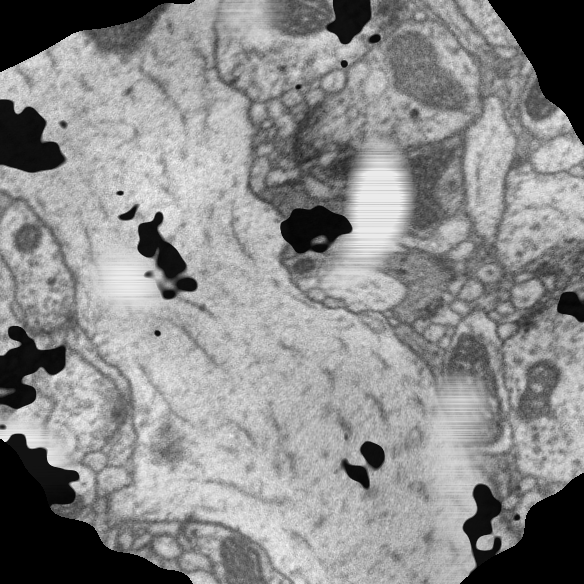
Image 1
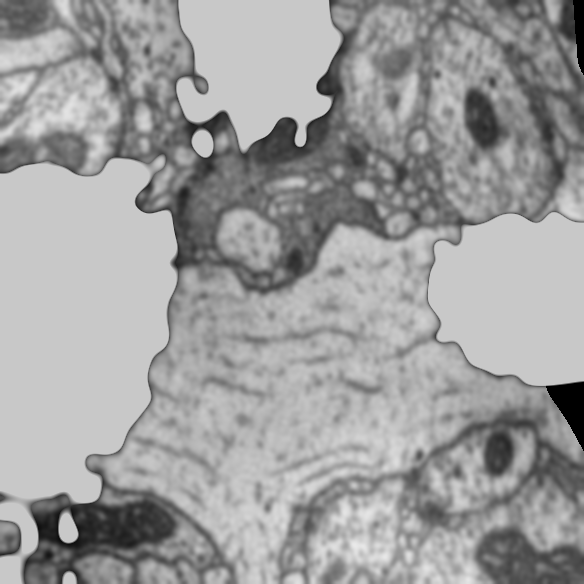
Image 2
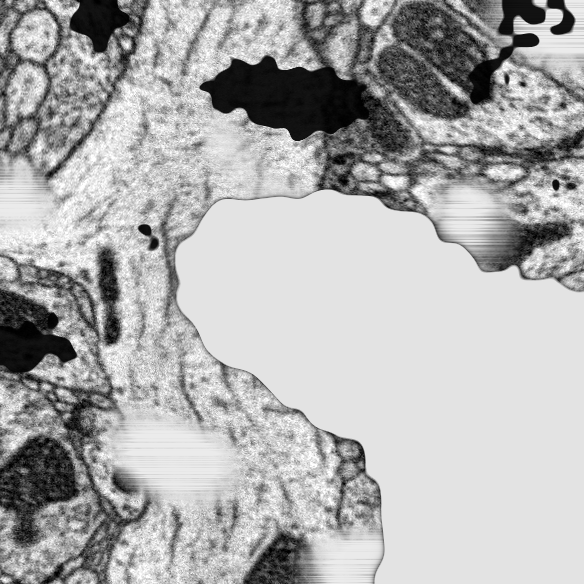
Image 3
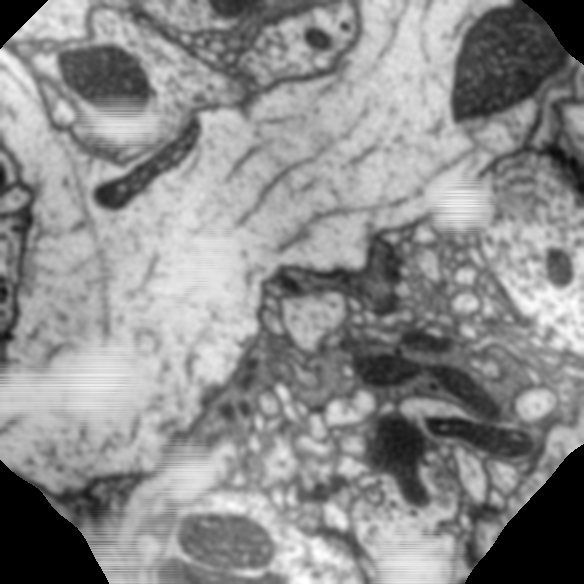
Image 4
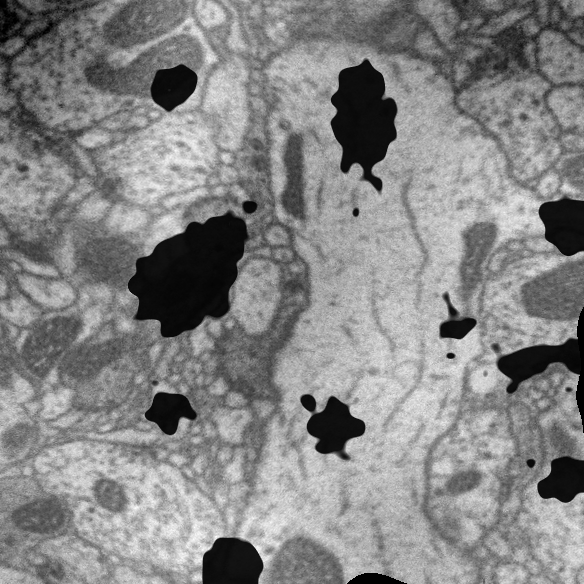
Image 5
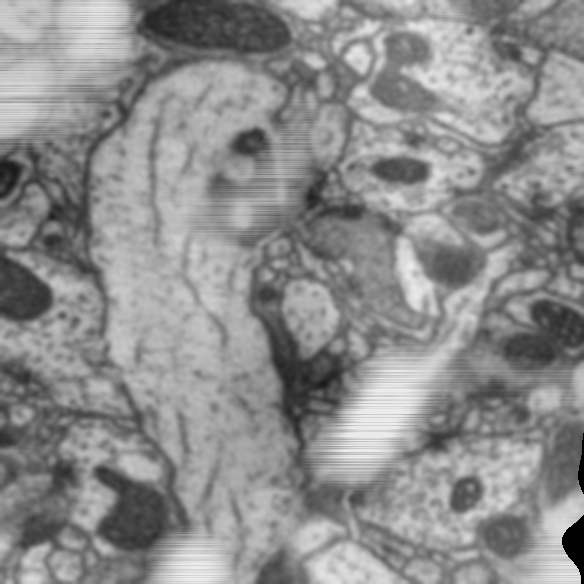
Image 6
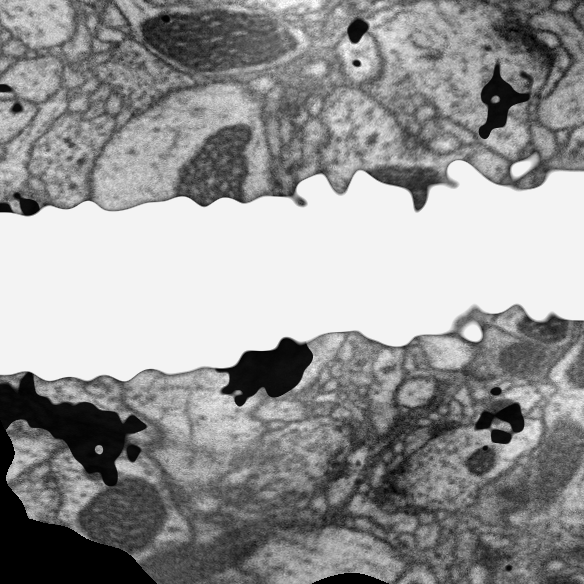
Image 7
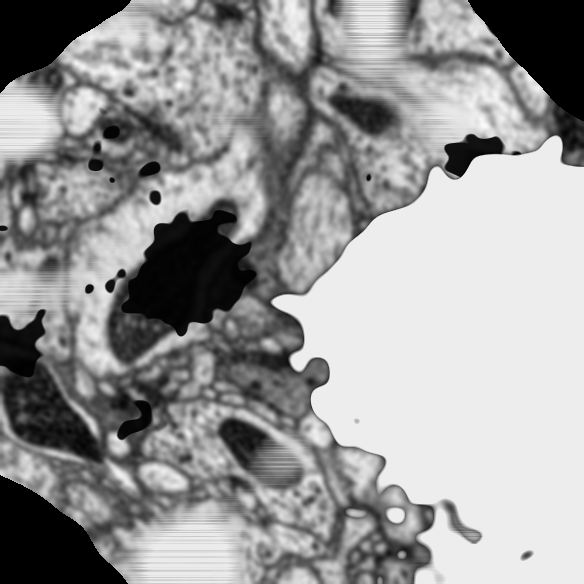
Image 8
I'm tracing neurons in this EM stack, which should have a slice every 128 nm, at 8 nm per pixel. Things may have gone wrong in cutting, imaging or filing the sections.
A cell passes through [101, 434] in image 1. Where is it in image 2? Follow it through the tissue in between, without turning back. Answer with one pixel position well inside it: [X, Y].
[350, 532]

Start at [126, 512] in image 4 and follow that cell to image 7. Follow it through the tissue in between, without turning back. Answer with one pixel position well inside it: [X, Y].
[313, 136]

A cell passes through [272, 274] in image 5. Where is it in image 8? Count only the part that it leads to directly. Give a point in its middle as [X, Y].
[317, 245]

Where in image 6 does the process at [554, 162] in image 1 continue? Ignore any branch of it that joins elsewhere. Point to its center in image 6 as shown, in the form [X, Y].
[522, 279]

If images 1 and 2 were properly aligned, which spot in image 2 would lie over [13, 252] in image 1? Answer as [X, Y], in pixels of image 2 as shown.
[497, 484]

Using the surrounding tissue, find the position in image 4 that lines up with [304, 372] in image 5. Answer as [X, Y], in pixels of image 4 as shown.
[331, 225]

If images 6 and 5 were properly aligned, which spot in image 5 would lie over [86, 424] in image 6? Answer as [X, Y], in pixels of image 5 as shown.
[495, 420]

